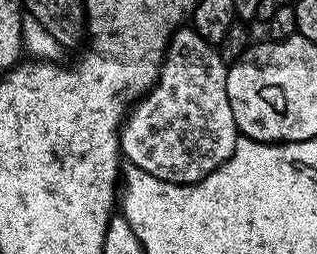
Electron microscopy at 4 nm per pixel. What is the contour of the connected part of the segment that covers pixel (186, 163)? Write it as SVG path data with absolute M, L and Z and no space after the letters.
M181 26L172 34L168 52L160 64L156 84L143 97L135 100L120 129L120 149L131 166L146 169L154 177L167 183L197 183L218 168L229 157L238 138L230 97L226 97L228 67L215 46L201 37L191 26Z

